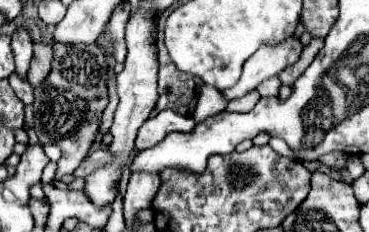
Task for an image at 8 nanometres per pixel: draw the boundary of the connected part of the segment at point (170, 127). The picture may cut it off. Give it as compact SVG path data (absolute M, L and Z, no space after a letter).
M160 111L158 115L150 117L140 127L134 151L142 151L142 149L156 145L164 135L168 135L172 131L190 131L194 125L196 123L192 117L184 117L184 115L178 115L174 111Z

